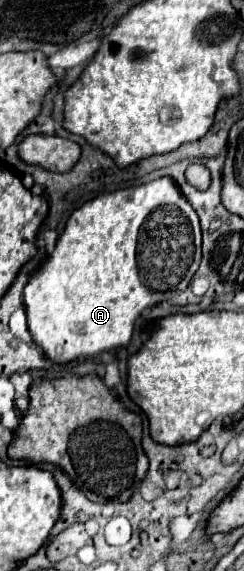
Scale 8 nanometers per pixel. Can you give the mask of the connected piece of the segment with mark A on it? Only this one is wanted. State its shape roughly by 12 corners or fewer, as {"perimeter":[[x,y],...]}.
{"perimeter":[[172,178],[70,214],[26,284],[56,364],[124,348],[184,292],[198,216]]}

